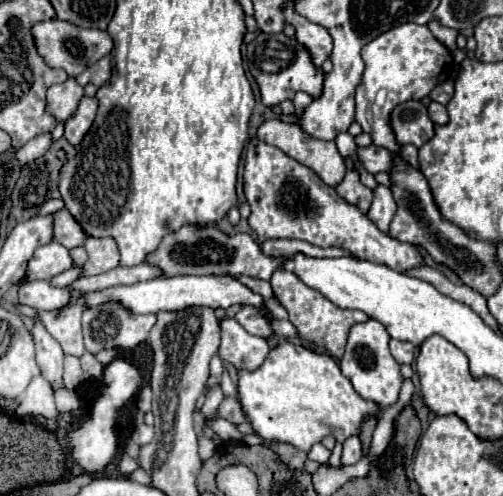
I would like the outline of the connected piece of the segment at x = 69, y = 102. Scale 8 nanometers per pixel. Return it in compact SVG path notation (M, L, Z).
M68 78L62 84L54 84L46 96L46 110L56 118L56 122L66 122L74 116L80 100L84 98L84 88Z

